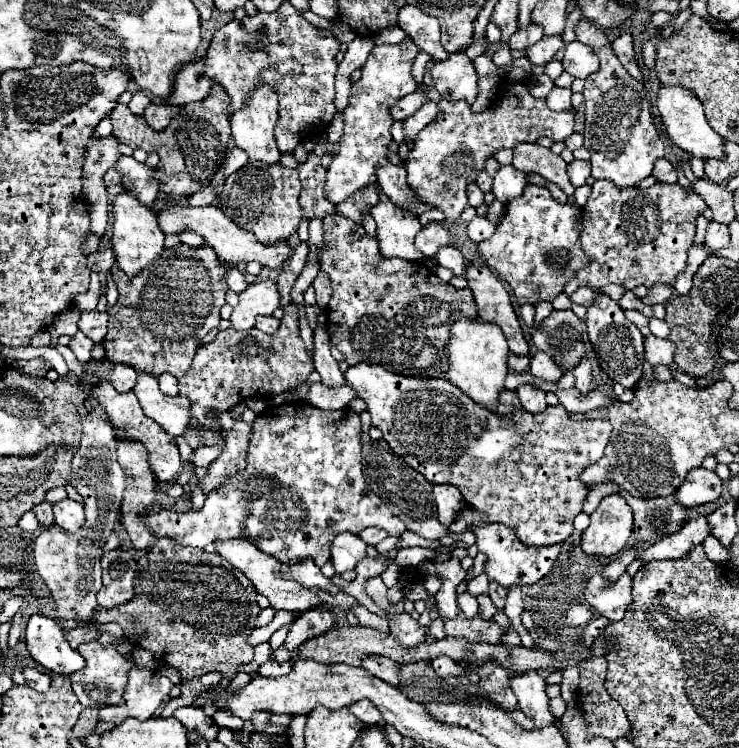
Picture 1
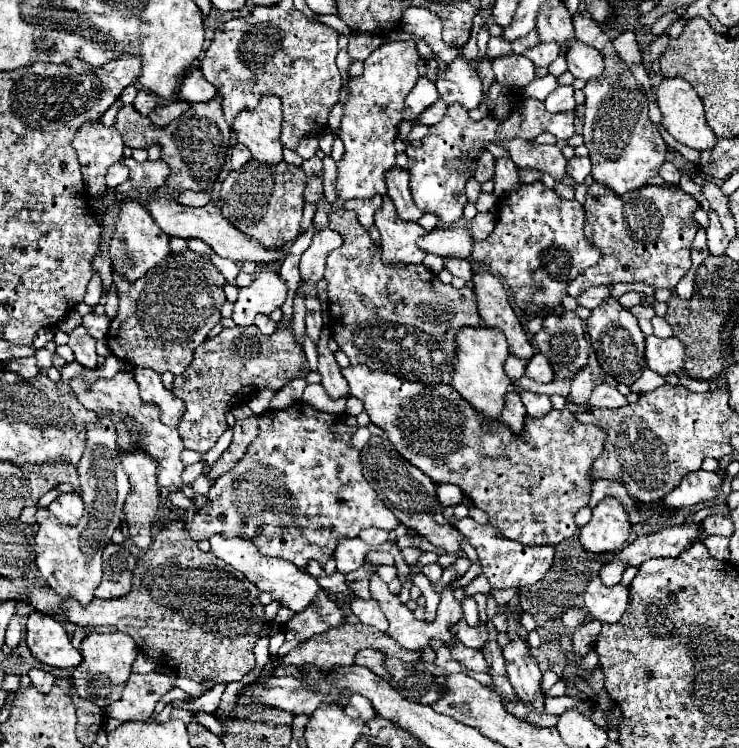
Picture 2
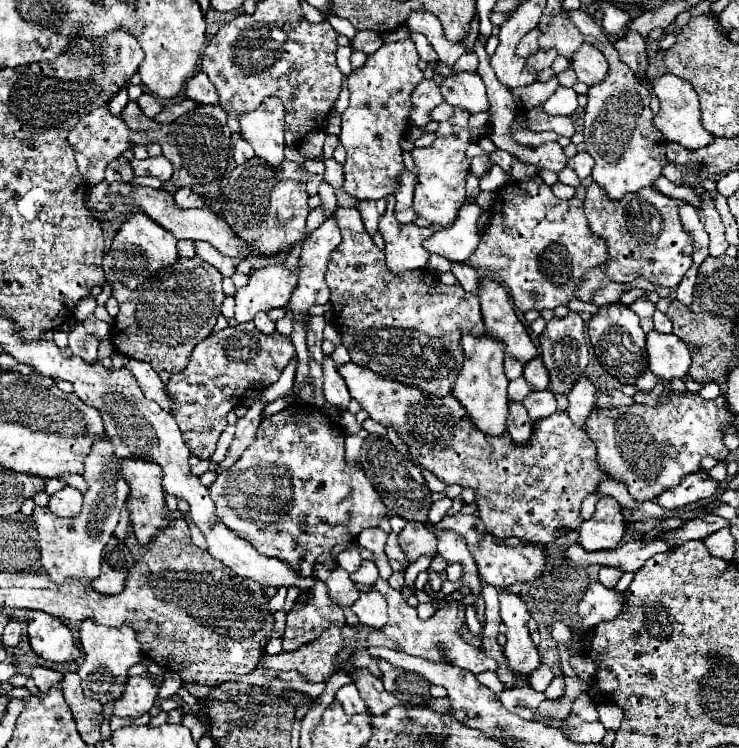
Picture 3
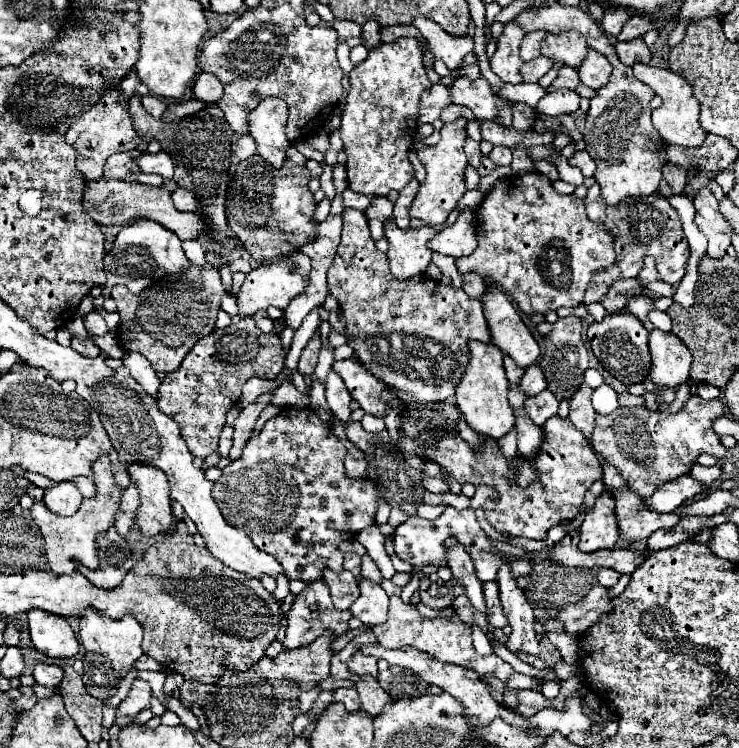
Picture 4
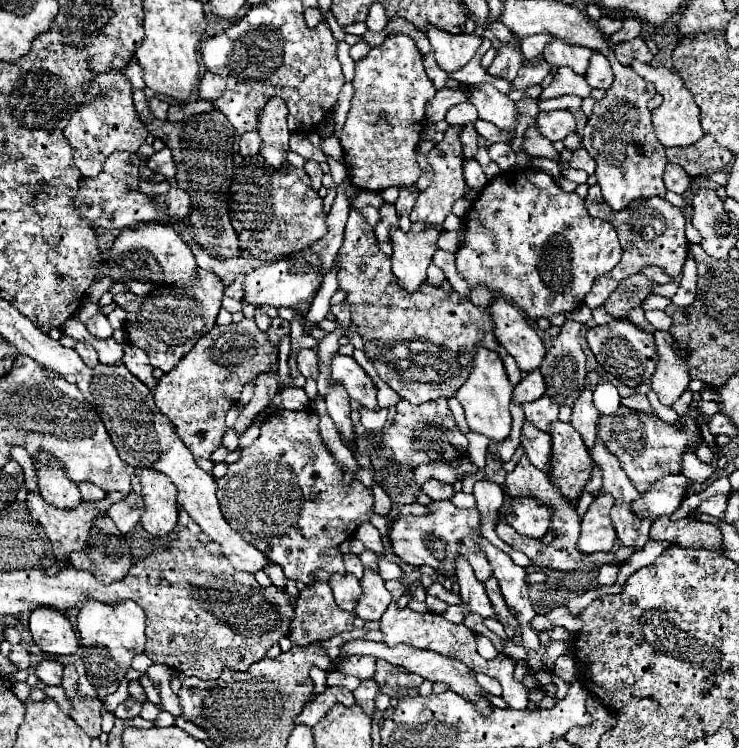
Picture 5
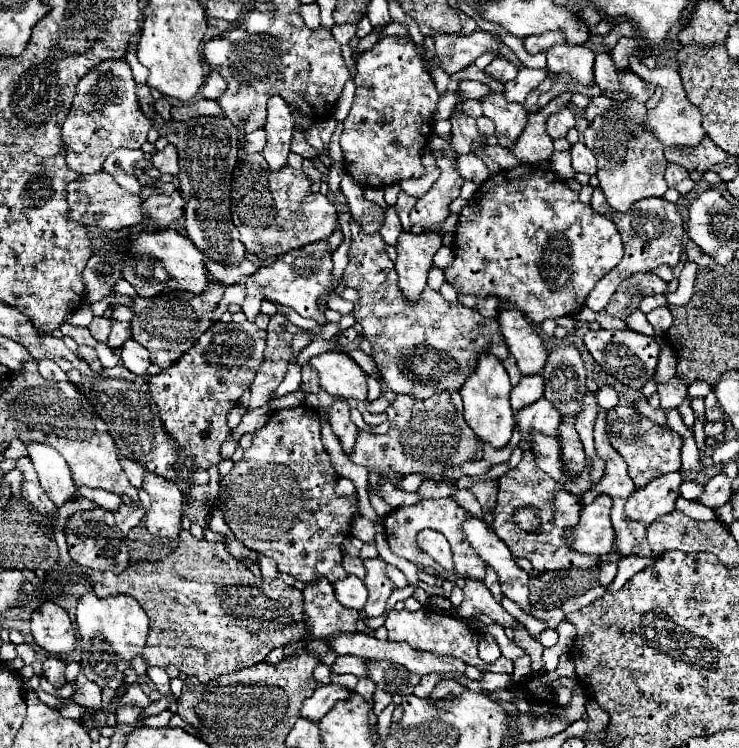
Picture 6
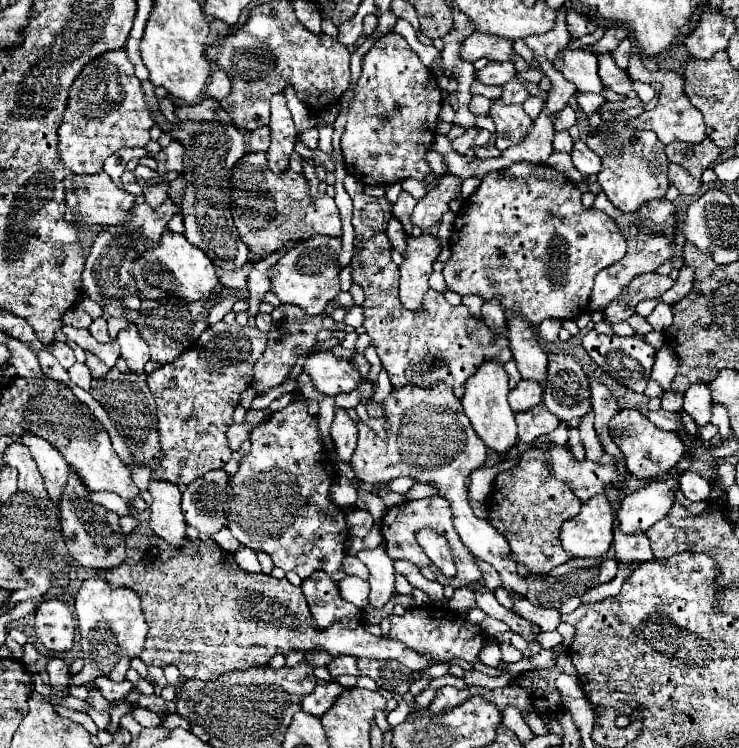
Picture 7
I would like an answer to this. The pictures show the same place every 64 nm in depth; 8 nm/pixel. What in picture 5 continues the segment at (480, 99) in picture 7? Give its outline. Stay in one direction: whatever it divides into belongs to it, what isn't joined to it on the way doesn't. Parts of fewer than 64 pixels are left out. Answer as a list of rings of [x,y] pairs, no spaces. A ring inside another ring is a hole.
[[[462,102],[458,106],[452,106],[446,114],[446,122],[452,126],[462,126],[476,120],[478,120],[478,112],[476,112],[476,106],[472,106],[472,102]]]

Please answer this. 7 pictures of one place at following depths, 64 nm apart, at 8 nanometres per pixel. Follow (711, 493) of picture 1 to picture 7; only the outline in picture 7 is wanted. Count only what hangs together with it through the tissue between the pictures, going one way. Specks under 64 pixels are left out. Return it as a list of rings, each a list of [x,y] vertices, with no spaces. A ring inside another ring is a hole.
[[[678,478],[660,480],[648,484],[638,492],[626,496],[618,508],[618,528],[624,534],[648,532],[658,520],[662,520],[674,504],[674,494],[678,490]]]

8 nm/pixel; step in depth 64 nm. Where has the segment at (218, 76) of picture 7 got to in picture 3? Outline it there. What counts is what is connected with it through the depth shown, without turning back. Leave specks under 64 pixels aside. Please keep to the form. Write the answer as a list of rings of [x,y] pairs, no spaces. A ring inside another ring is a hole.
[[[204,72],[196,74],[186,82],[186,96],[198,104],[216,104],[218,102],[218,92],[212,82],[208,82],[208,76]]]

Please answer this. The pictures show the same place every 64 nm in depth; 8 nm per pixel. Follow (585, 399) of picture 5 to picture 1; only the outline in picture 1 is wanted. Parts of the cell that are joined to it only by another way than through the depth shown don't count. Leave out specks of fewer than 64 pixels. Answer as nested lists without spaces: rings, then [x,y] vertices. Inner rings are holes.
[[[586,358],[574,368],[574,376],[576,376],[574,388],[580,394],[588,394],[592,390],[592,370],[590,370],[590,362]]]

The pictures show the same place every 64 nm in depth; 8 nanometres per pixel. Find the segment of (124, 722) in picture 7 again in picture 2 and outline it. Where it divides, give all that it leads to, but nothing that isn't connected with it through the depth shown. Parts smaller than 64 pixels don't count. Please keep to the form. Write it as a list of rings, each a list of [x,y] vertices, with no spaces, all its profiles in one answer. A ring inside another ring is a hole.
[[[131,673],[122,698],[118,702],[112,702],[104,708],[104,714],[110,718],[118,718],[122,722],[128,720],[148,720],[154,712],[156,702],[170,690],[178,687],[193,697],[199,697],[207,692],[199,683],[188,678],[177,677],[170,680],[166,674],[155,673]]]

